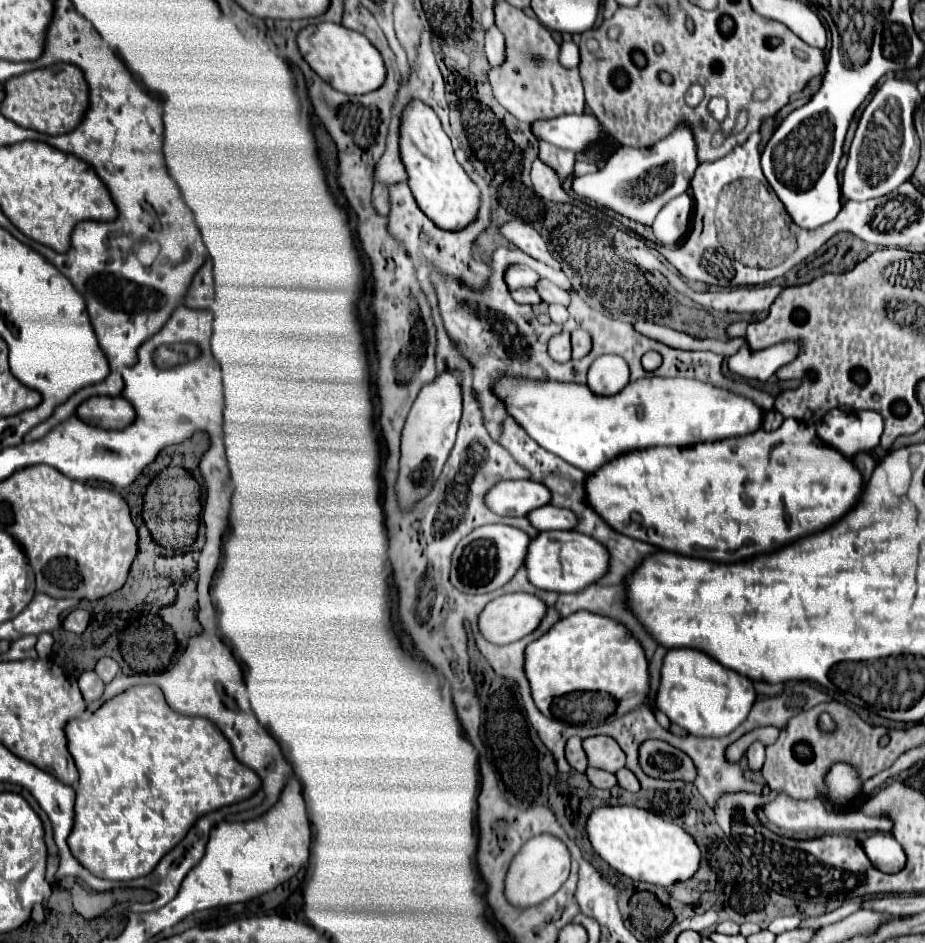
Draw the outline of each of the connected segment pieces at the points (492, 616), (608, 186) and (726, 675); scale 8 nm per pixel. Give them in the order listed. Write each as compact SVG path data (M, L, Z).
M507 594L491 600L479 614L479 632L491 644L511 644L531 634L545 616L545 604L531 594Z
M679 122L679 126L669 136L659 140L655 146L647 148L645 154L643 148L621 146L601 170L573 178L573 192L633 222L651 226L659 210L669 200L687 192L697 168L699 158L693 128L689 126L689 122Z
M673 648L665 654L661 666L659 710L677 726L699 738L721 738L739 728L753 704L755 688L747 676L741 676L705 652L693 648Z

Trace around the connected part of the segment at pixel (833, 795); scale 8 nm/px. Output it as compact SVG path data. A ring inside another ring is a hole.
M835 762L829 768L829 772L825 774L825 786L827 800L833 806L841 808L853 804L863 792L863 780L859 778L859 772L847 762Z

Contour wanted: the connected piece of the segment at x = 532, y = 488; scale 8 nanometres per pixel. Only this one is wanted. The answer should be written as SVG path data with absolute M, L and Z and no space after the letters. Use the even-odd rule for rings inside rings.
M503 480L489 488L485 506L499 516L525 516L549 502L549 490L535 480Z

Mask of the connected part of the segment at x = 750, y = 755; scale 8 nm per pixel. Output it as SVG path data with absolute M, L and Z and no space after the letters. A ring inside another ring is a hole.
M753 742L747 750L747 764L751 772L761 772L765 764L765 746L761 742Z

